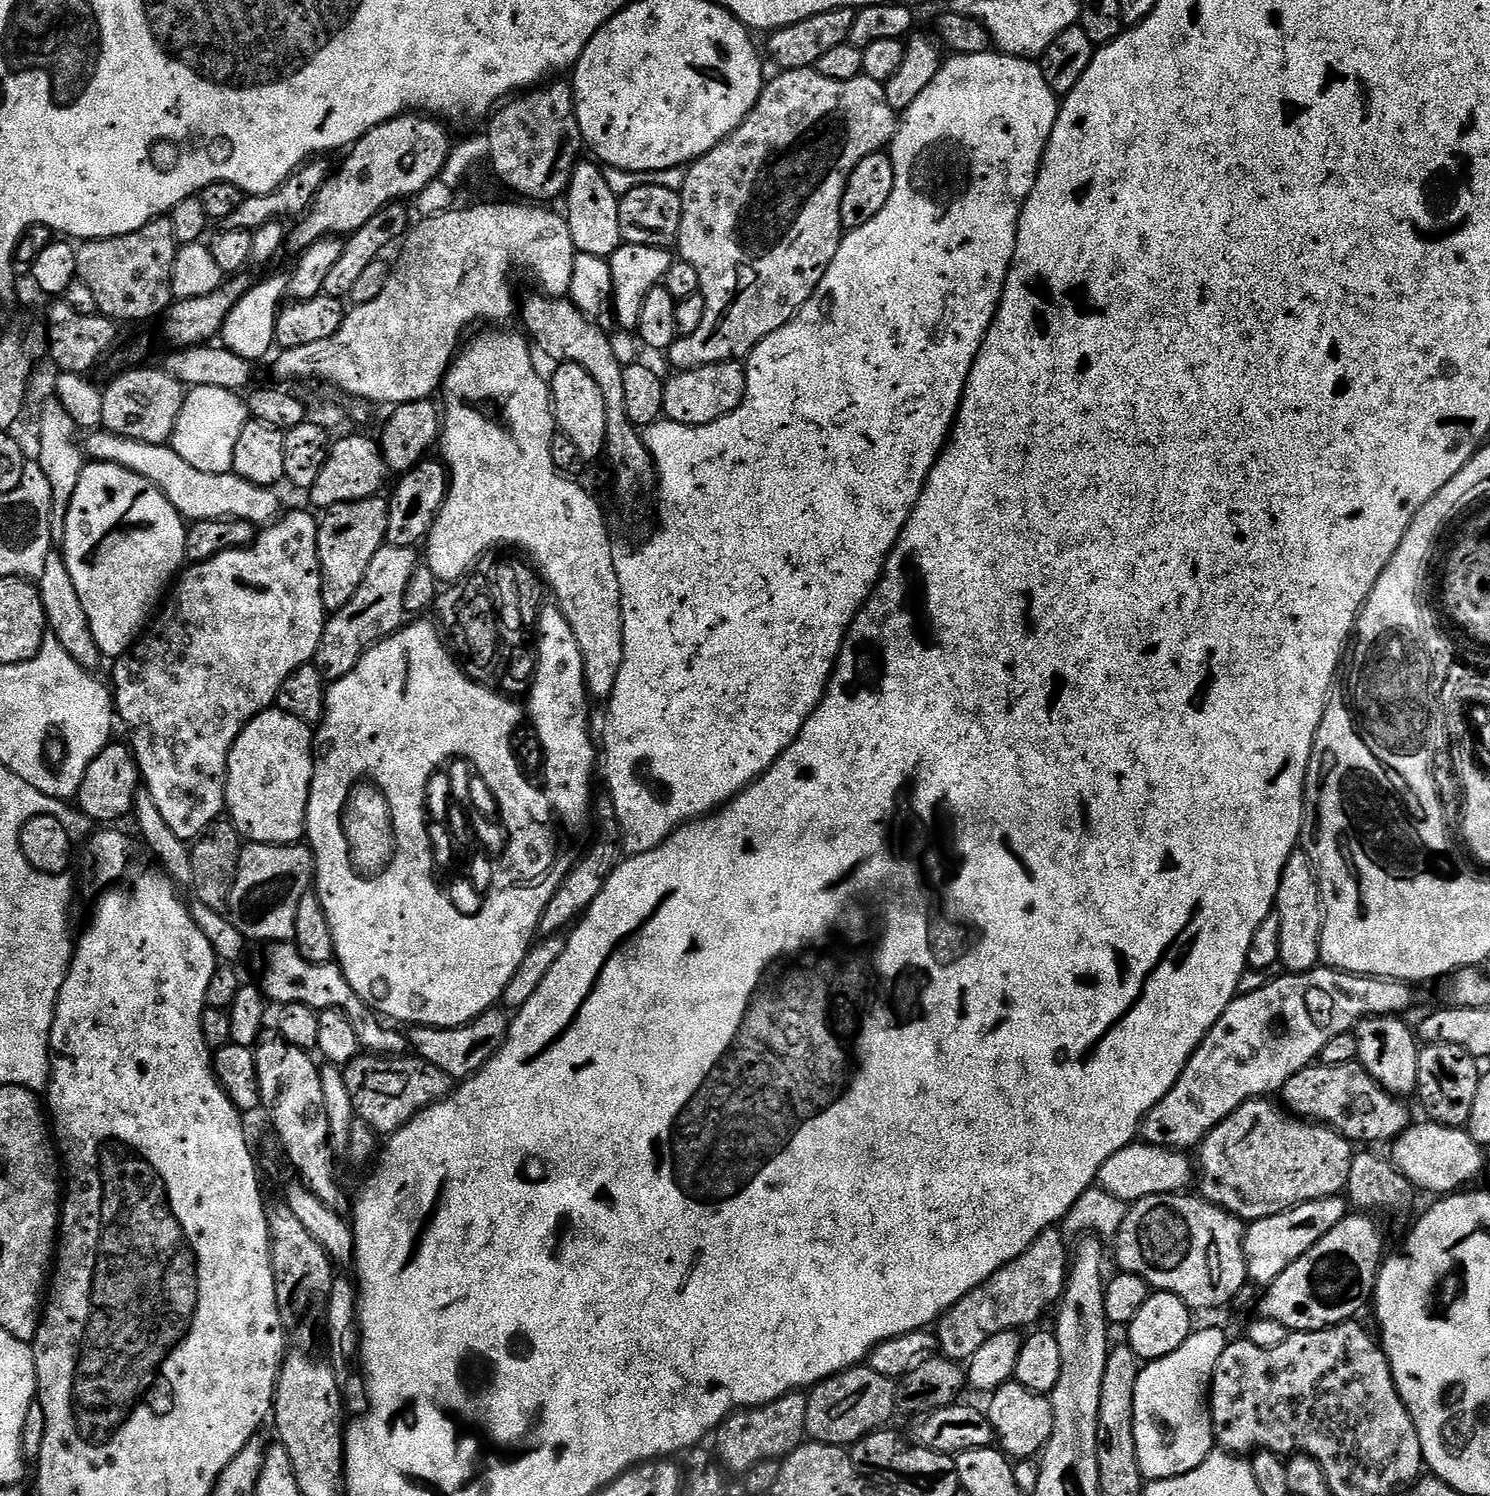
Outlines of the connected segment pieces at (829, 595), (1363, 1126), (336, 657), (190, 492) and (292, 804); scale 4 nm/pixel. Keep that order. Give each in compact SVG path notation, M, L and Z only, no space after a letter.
M989 50L982 54L970 54L969 56L949 55L941 63L938 74L934 74L934 82L930 82L930 86L926 86L926 90L922 90L922 94L918 94L918 98L914 98L914 102L910 102L908 109L899 117L896 134L892 137L890 145L890 155L894 162L894 190L890 190L890 199L886 201L886 206L882 206L882 210L878 210L878 214L874 214L874 218L870 218L870 222L866 222L866 226L858 226L843 233L838 246L838 254L834 254L834 262L830 262L822 282L818 282L818 286L812 297L806 302L806 306L802 306L802 310L798 310L798 314L793 320L786 322L786 326L774 330L774 334L762 338L762 342L758 342L758 346L754 346L754 350L746 357L744 401L730 414L726 414L706 426L691 428L685 424L661 418L655 424L649 424L647 428L643 429L644 444L648 447L648 453L652 455L652 462L656 466L658 477L660 529L641 548L632 548L625 556L622 554L616 556L616 573L618 574L620 605L622 606L622 630L624 631L624 657L622 658L622 670L618 670L618 682L614 682L614 690L606 700L608 713L604 716L604 748L602 744L602 776L604 772L605 778L608 779L609 793L607 792L607 795L612 802L614 817L616 816L617 822L620 823L618 844L623 851L625 848L628 856L646 854L650 850L654 850L664 842L667 836L672 835L677 828L681 828L689 820L699 820L701 816L709 815L717 808L723 808L739 792L744 791L752 781L757 780L788 749L788 745L796 741L802 726L806 726L810 714L814 714L814 710L822 702L824 691L828 689L832 671L836 669L836 659L840 656L850 626L857 614L863 610L864 603L868 601L868 597L876 588L876 583L884 575L884 563L894 550L894 546L922 494L930 470L943 452L945 444L948 443L952 425L956 422L956 412L960 409L960 399L964 396L964 387L968 381L972 363L976 361L978 350L990 330L1004 293L1008 268L1014 258L1018 218L1022 214L1022 206L1026 202L1026 198L1030 198L1030 190L1034 190L1034 182L1040 173L1040 163L1044 157L1050 134L1054 130L1054 122L1060 113L1060 106L1061 101L1054 94L1054 90L1050 90L1050 86L1046 86L1046 78L1042 78L1042 70L1035 59L1006 56L999 50Z
M1359 1062L1343 1064L1342 1066L1326 1066L1317 1063L1315 1066L1303 1068L1290 1082L1286 1082L1282 1089L1282 1104L1293 1117L1309 1122L1323 1124L1339 1132L1347 1140L1359 1142L1364 1146L1376 1146L1379 1140L1391 1142L1397 1140L1403 1132L1413 1123L1414 1117L1408 1113L1408 1108L1403 1099L1391 1096L1385 1088L1378 1086L1374 1078L1364 1069Z
M385 543L384 547L378 550L378 554L374 554L370 570L366 570L366 578L362 578L362 586L358 586L354 598L350 598L350 602L346 602L342 610L331 613L325 619L322 642L316 651L314 663L326 682L346 678L346 674L350 674L350 670L358 666L358 662L369 648L400 631L406 620L406 582L410 582L417 566L416 548L390 546Z
M93 430L87 433L88 441L83 441L83 454L89 461L97 464L117 464L142 478L146 478L178 510L185 521L197 520L247 520L249 524L267 526L281 515L280 500L271 488L254 486L254 482L246 482L246 478L237 476L235 472L226 474L206 474L186 462L186 458L178 458L178 454L168 444L151 444L150 442L134 442L134 438L122 438L113 432Z
M279 710L259 712L238 734L228 759L226 812L245 841L295 844L306 836L308 799L314 770L314 732Z

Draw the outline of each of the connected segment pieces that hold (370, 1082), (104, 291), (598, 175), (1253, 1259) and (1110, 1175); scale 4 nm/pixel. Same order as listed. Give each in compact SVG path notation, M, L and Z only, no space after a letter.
M361 1054L347 1064L343 1074L353 1102L355 1119L361 1124L367 1124L373 1132L384 1138L409 1124L412 1117L429 1104L445 1100L454 1087L450 1074L438 1070L438 1066L430 1066L430 1062L415 1054Z
M171 219L151 220L130 234L83 241L76 248L76 275L94 294L99 315L117 322L155 321L174 300L172 271L177 247Z
M577 163L576 169L572 171L566 193L566 201L568 200L566 219L570 226L570 238L577 253L610 258L620 249L622 243L618 226L620 197L610 190L604 177L604 168L599 163L584 163Z
M1343 1195L1327 1196L1321 1200L1299 1204L1297 1208L1274 1214L1265 1220L1251 1221L1244 1230L1244 1257L1249 1281L1253 1285L1273 1284L1278 1274L1282 1274L1282 1270L1290 1266L1290 1262L1302 1258L1302 1254L1306 1254L1310 1246L1330 1234L1330 1230L1334 1230L1334 1226L1338 1226L1338 1222L1342 1222L1349 1212L1349 1201Z
M1133 1142L1123 1147L1113 1157L1108 1158L1097 1176L1097 1185L1104 1192L1112 1197L1118 1198L1125 1204L1133 1204L1140 1201L1142 1198L1154 1196L1175 1195L1185 1191L1185 1188L1192 1180L1194 1180L1194 1166L1185 1157L1185 1153L1178 1150L1173 1150L1164 1147L1154 1147L1143 1142Z

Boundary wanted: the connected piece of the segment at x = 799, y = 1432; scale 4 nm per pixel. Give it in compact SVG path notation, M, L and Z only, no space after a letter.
M803 1391L787 1392L769 1404L742 1408L727 1416L714 1433L718 1460L729 1473L745 1474L763 1460L777 1460L799 1448L806 1440L806 1406L808 1397Z

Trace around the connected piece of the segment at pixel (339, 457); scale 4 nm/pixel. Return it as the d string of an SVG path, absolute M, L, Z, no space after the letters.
M344 436L332 445L326 458L326 466L322 466L318 478L312 488L307 489L306 496L312 499L313 509L327 510L342 502L362 502L362 498L370 498L381 491L384 479L390 473L380 453L380 445L368 436Z

